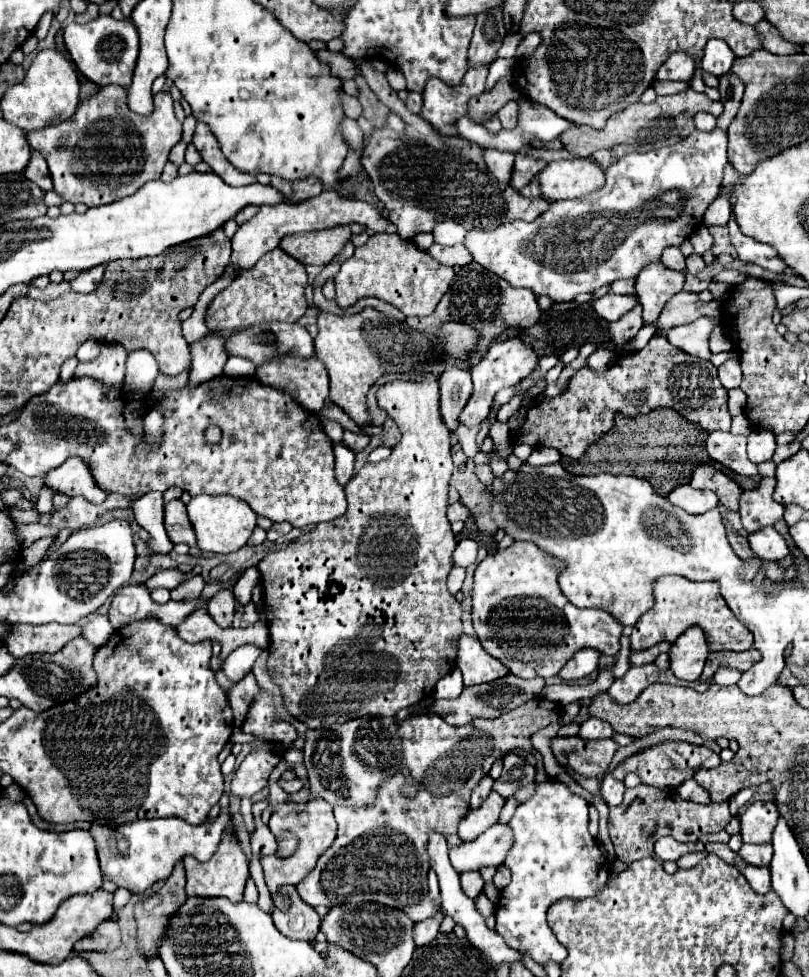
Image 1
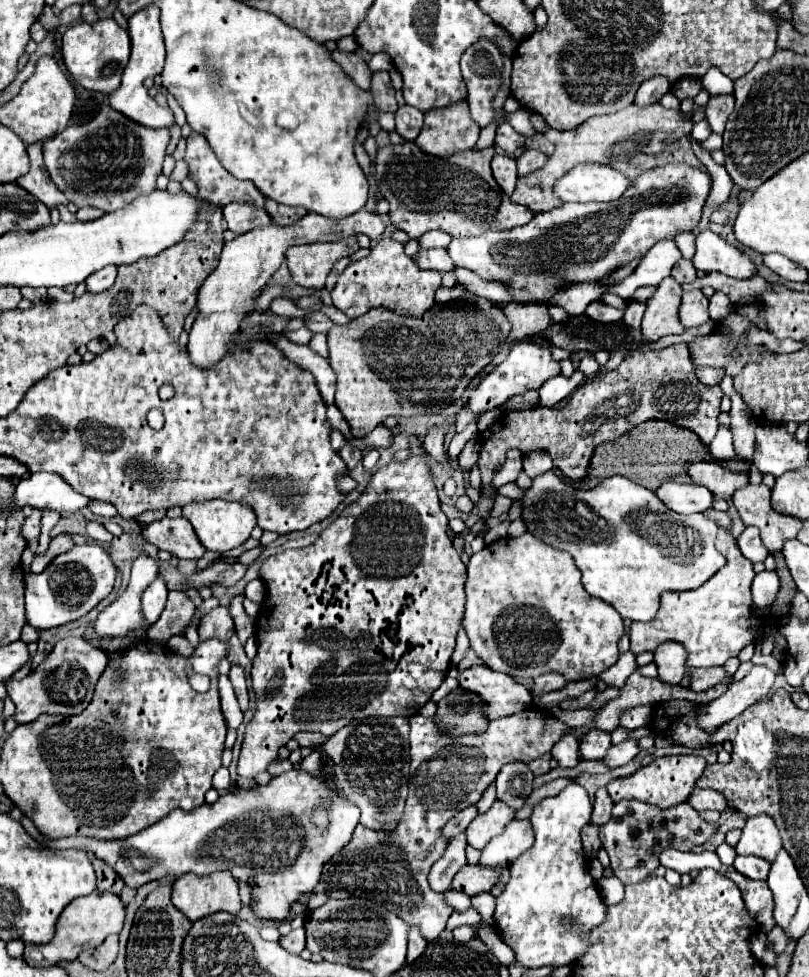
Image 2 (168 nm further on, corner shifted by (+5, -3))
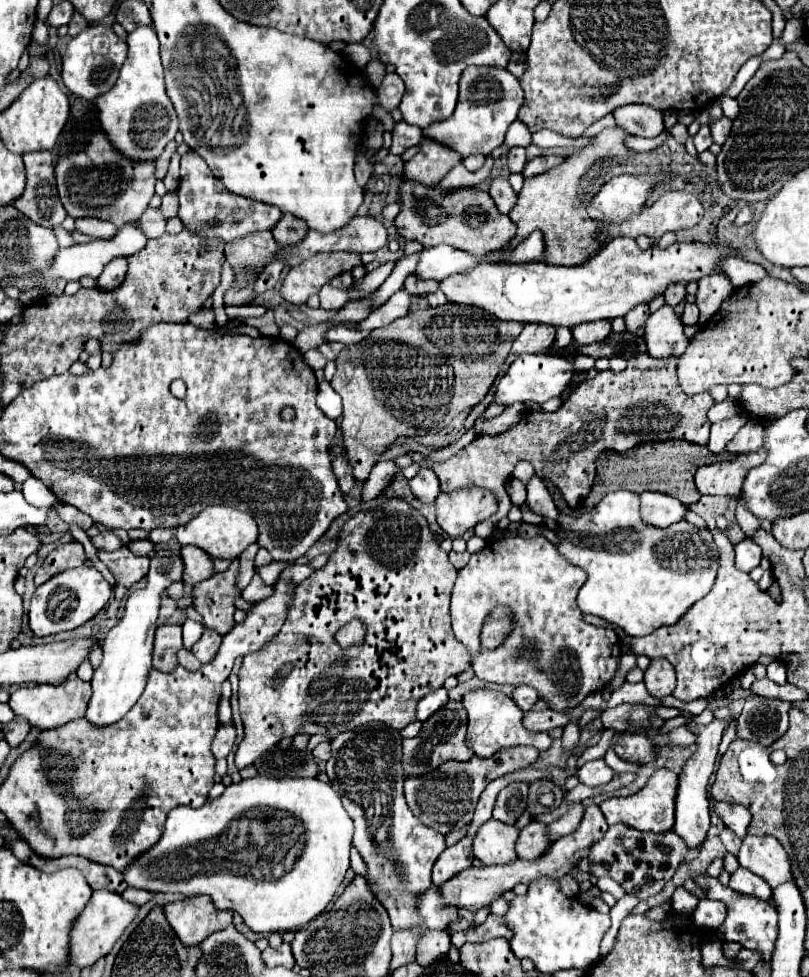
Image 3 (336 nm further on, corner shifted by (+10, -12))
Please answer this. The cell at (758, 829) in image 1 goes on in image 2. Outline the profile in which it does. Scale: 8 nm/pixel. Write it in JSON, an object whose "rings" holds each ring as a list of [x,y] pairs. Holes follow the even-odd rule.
{"rings":[[[770,816],[748,818],[746,826],[742,828],[742,838],[736,846],[736,852],[740,856],[758,856],[768,862],[774,862],[780,850],[782,838],[774,820],[770,820]]]}

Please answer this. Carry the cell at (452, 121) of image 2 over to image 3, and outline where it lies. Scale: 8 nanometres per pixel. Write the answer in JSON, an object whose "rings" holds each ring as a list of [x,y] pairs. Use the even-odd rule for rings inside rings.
{"rings":[[[425,137],[421,141],[419,153],[413,155],[405,163],[405,177],[413,181],[421,181],[425,185],[437,185],[457,163],[461,163],[461,155],[453,153],[453,149],[447,149],[439,141],[433,141]]]}

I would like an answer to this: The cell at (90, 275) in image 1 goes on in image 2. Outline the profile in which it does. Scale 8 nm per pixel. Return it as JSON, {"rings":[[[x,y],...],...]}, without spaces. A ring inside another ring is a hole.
{"rings":[[[106,266],[106,268],[90,274],[90,280],[86,280],[86,290],[88,292],[104,292],[104,290],[108,290],[114,284],[116,274],[118,274],[116,266]]]}

